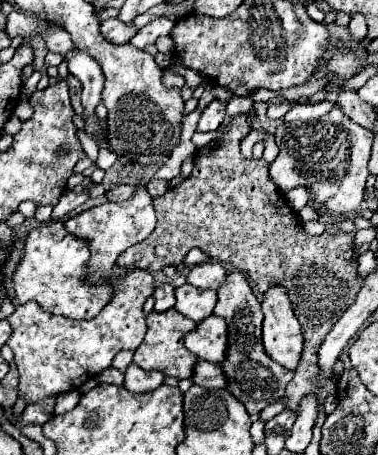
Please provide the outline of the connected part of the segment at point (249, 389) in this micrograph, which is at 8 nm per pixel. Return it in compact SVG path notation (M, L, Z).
M230 271L230 277L224 287L218 289L218 303L214 307L214 315L224 317L228 325L228 349L222 363L218 363L226 375L228 391L246 407L252 419L258 419L258 413L266 409L270 403L278 401L288 381L292 379L292 371L286 371L280 363L274 363L264 347L262 347L262 311L260 301L252 293L246 277L240 271Z

